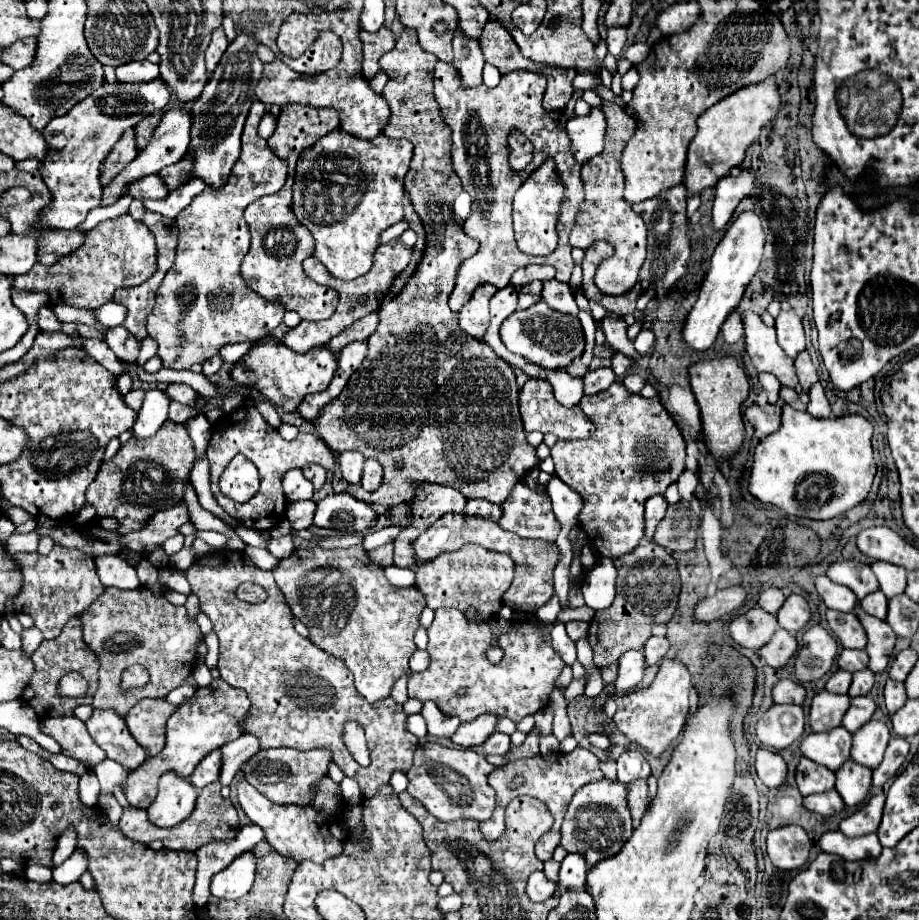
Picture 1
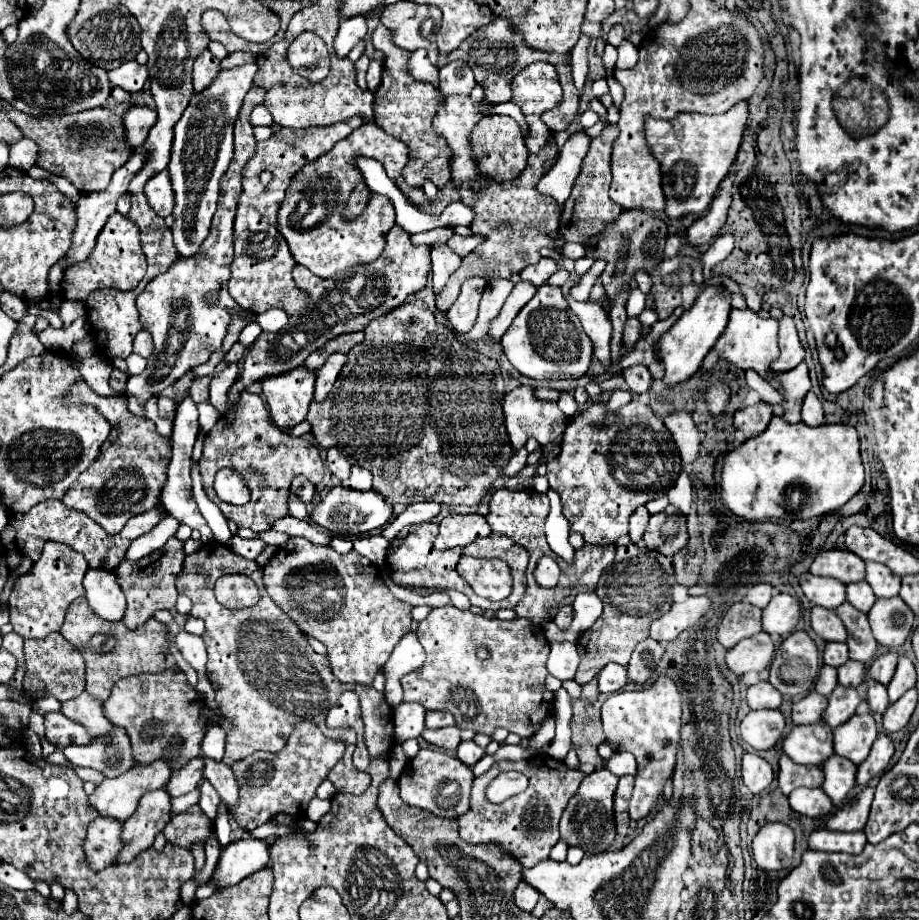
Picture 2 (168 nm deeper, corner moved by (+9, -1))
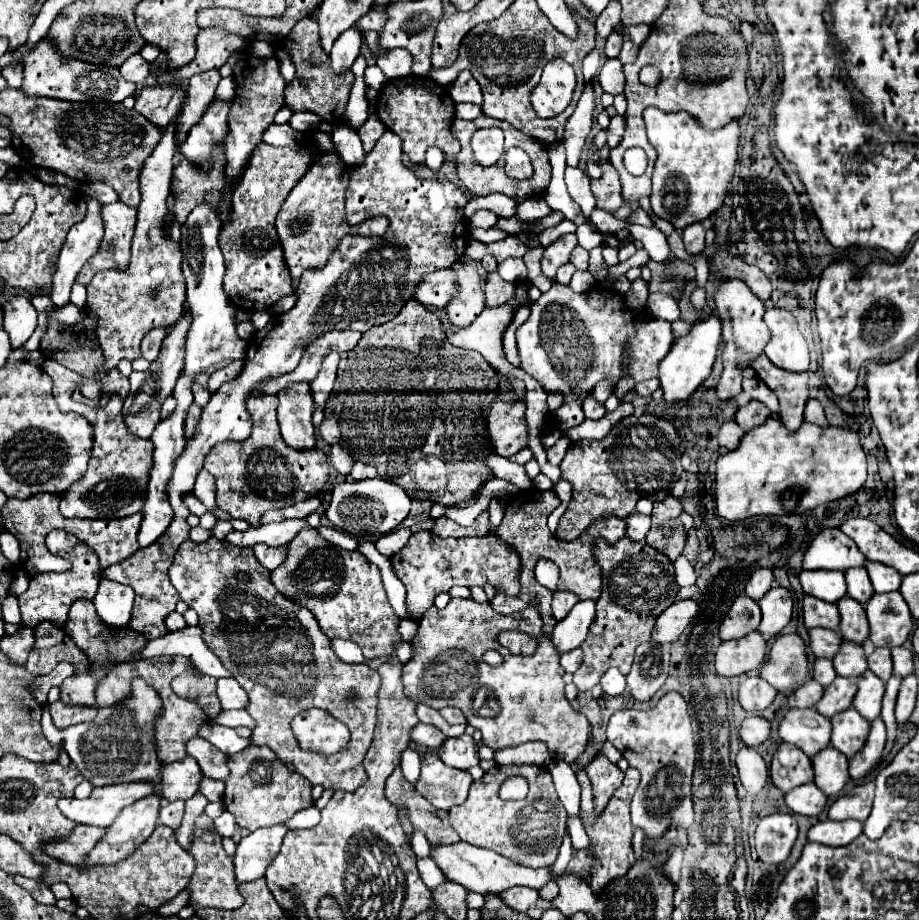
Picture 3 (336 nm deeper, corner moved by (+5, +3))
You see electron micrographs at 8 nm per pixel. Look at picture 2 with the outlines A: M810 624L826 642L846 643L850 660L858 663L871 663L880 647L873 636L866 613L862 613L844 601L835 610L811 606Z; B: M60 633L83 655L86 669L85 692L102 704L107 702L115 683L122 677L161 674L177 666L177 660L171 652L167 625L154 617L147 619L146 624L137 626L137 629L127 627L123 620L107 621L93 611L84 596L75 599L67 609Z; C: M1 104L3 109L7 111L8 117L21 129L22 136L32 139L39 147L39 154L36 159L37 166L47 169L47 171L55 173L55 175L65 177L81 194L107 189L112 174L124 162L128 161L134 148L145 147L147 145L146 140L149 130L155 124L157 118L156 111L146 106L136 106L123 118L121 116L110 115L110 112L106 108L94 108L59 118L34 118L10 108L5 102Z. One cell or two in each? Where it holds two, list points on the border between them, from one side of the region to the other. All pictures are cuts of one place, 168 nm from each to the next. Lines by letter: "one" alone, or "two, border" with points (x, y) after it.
A: two, border (835, 610), (838, 618), (846, 628), (846, 642)
B: one
C: two, border (122, 118), (123, 141), (133, 148)

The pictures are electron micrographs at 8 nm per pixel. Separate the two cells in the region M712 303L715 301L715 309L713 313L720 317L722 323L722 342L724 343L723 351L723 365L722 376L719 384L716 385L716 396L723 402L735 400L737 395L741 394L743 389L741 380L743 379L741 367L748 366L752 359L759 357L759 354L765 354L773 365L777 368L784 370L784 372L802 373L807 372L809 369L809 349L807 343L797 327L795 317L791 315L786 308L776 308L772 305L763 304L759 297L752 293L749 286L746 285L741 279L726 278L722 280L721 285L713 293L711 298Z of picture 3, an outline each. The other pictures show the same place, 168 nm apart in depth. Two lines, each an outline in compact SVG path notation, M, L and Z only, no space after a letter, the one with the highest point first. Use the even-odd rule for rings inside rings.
M726 278L713 293L712 303L715 301L713 313L720 317L722 323L722 342L724 343L722 376L716 385L716 396L723 402L735 400L743 389L741 367L748 366L752 359L764 354L765 346L770 340L771 331L764 321L764 313L768 305L763 304L759 297L752 293L749 286L741 279Z
M769 305L764 313L764 321L771 331L764 349L765 356L784 372L807 372L810 365L809 349L791 312Z

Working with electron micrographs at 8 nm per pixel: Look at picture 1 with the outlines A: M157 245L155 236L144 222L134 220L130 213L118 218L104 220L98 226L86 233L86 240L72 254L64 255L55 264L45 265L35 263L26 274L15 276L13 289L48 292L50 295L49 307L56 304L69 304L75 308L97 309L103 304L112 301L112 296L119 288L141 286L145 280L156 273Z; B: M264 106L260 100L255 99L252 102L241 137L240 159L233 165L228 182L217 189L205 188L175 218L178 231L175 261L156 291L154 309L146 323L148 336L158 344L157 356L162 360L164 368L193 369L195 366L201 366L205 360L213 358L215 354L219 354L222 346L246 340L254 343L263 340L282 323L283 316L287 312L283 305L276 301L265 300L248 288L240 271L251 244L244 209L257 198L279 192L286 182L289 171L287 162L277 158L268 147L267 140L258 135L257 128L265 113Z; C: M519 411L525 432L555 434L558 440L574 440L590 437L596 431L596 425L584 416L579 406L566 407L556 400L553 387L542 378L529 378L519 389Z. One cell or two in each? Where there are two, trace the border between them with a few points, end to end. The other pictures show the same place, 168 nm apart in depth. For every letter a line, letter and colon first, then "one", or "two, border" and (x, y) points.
A: one
B: one
C: one

